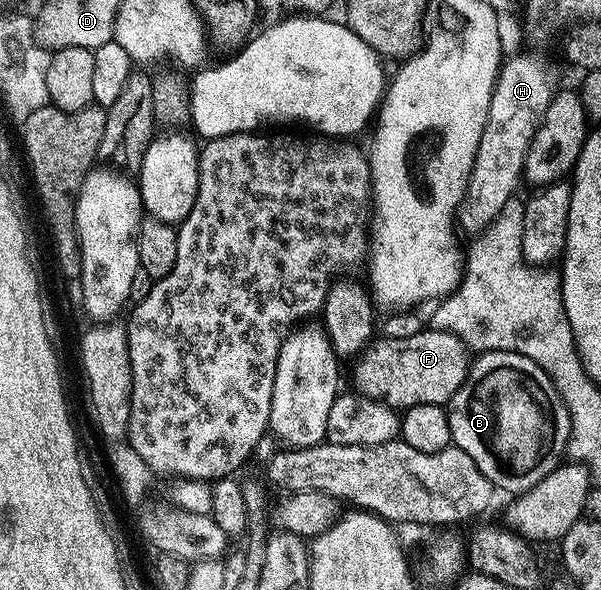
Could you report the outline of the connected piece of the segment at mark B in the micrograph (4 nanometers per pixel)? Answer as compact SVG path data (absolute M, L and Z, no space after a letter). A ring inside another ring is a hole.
M484 352L471 363L466 380L446 408L453 447L464 450L484 474L487 485L521 494L540 482L563 463L570 436L570 414L556 386L532 358L515 352Z

